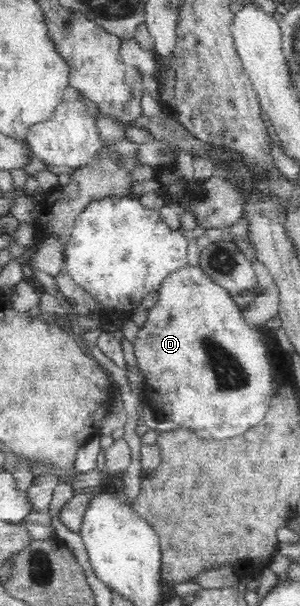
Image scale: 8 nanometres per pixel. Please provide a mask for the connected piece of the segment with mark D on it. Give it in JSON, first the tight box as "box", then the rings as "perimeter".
{"box":[134,265,274,440],"perimeter":[[[188,265],[169,274],[162,281],[157,291],[159,294],[157,303],[147,310],[146,322],[141,326],[140,332],[136,334],[136,340],[134,340],[134,354],[140,367],[139,371],[144,376],[144,401],[150,400],[150,402],[154,402],[154,404],[149,405],[150,408],[162,412],[162,418],[166,422],[170,420],[170,422],[176,423],[176,426],[191,430],[194,434],[205,436],[207,439],[222,440],[232,438],[232,436],[238,436],[238,434],[246,432],[250,426],[257,425],[268,412],[272,400],[272,392],[274,392],[271,364],[268,361],[268,346],[262,340],[262,334],[259,334],[258,328],[252,328],[249,324],[246,324],[242,310],[236,306],[230,293],[219,284],[216,284],[199,265]]]}

